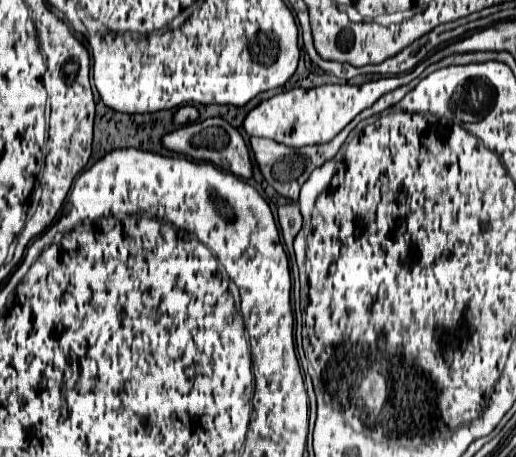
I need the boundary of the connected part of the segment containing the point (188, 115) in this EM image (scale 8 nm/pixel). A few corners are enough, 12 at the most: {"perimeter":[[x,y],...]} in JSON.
{"perimeter":[[186,105],[174,113],[176,125],[192,123],[198,117],[196,107]]}

